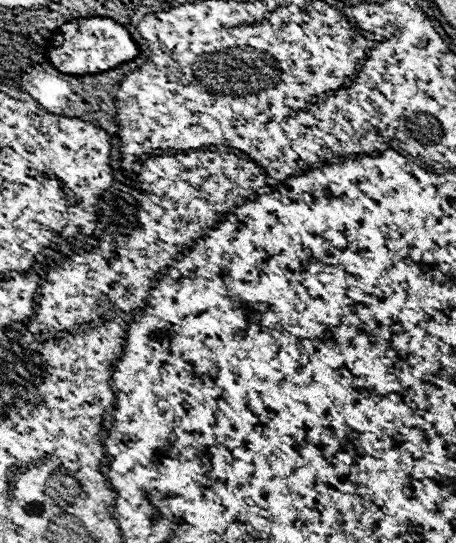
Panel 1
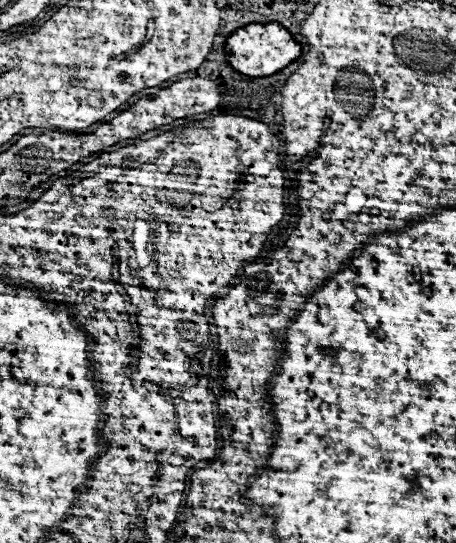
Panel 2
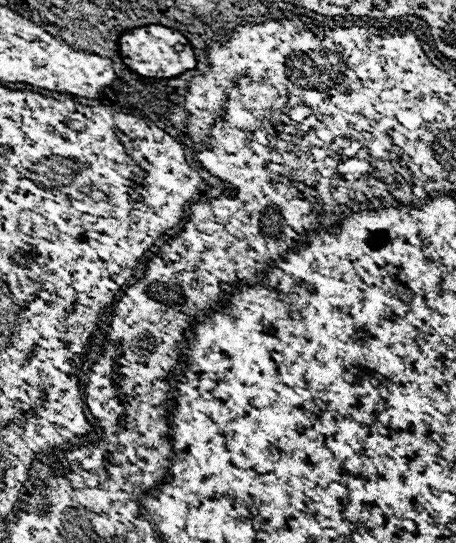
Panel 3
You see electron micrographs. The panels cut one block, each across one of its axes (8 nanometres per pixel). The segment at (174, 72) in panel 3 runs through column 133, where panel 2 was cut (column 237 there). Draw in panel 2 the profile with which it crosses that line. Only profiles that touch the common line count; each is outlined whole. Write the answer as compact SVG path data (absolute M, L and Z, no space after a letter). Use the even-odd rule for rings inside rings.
M270 22L270 24L248 24L244 28L234 30L228 40L226 40L226 54L228 62L232 64L234 70L246 76L254 78L264 78L280 72L288 64L292 64L296 58L302 56L302 46L300 42L294 40L294 36L280 24Z

